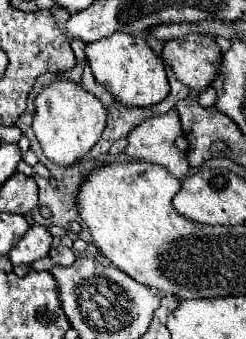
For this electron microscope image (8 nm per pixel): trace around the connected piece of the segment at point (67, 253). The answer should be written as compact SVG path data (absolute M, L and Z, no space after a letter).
M59 246L59 248L51 248L47 256L53 258L53 260L55 260L57 264L61 264L61 266L69 266L69 264L73 264L73 260L75 260L73 250L63 248L63 246Z

